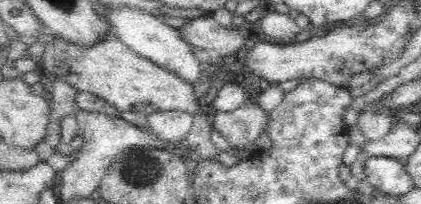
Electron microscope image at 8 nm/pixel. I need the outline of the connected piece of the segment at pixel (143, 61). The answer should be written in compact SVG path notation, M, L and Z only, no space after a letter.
M107 32L107 38L95 46L73 46L64 40L54 38L49 42L45 42L44 52L42 54L41 63L45 69L51 71L53 75L59 76L61 79L69 82L76 92L89 92L105 103L114 105L119 112L138 112L139 115L149 116L153 112L167 111L183 111L189 112L191 117L203 115L200 102L195 96L194 84L188 82L172 71L158 66L147 58L141 57L125 46L114 34Z

